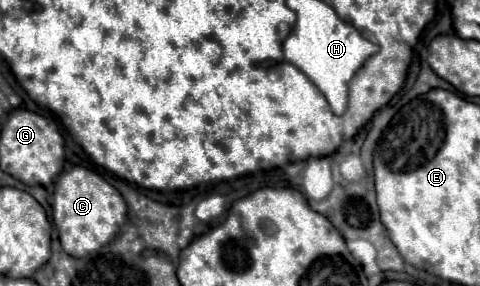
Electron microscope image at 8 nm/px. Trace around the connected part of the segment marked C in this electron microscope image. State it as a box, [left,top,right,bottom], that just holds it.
[53,166,127,258]

